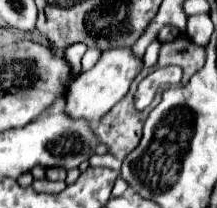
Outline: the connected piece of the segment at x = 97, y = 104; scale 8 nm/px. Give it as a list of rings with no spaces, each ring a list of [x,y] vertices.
[[[119,47],[119,49],[107,49],[101,53],[97,65],[89,71],[83,71],[69,89],[65,101],[65,111],[71,117],[85,117],[87,121],[99,121],[113,105],[117,105],[129,91],[131,81],[141,73],[143,59],[133,53],[131,47]]]

